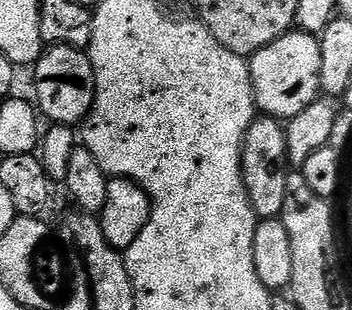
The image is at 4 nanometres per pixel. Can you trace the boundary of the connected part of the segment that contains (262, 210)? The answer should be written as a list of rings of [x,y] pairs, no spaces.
[[[265,114],[253,119],[250,129],[246,129],[244,148],[240,154],[240,168],[248,200],[257,220],[281,218],[282,205],[286,205],[286,181],[290,168],[284,129],[285,124],[281,120]]]

